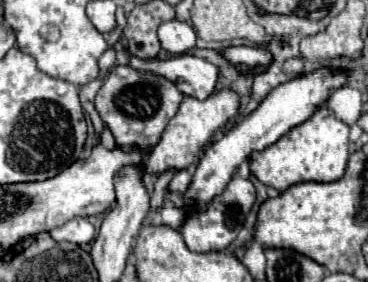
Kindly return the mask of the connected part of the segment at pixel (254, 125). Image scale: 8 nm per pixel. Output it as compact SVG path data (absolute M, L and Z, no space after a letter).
M322 66L310 74L300 74L300 76L292 78L290 82L284 82L278 88L274 88L252 114L248 114L240 124L236 124L232 130L228 130L222 138L218 138L204 152L200 164L194 170L192 186L184 194L186 206L188 206L188 200L212 200L212 196L216 196L216 192L224 192L224 184L228 184L228 180L232 178L236 168L250 156L252 150L268 148L280 136L284 136L292 128L306 122L320 106L326 104L330 94L336 92L338 88L342 88L346 82L348 82L348 72L344 68Z

